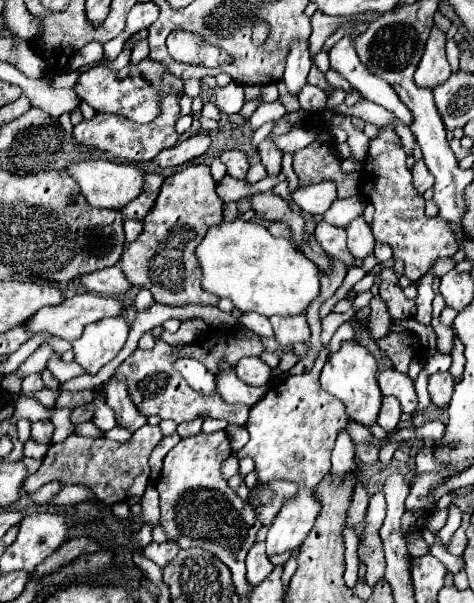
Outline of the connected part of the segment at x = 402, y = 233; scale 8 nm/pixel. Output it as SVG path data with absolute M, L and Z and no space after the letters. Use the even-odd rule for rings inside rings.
M383 127L379 137L371 139L369 157L363 163L367 171L367 181L361 193L375 207L375 215L371 221L371 231L379 243L387 243L393 247L393 257L405 263L404 275L416 283L423 277L437 259L451 257L457 253L455 233L441 217L425 215L425 199L413 187L413 175L407 167L407 155L403 145L393 131L393 127Z

